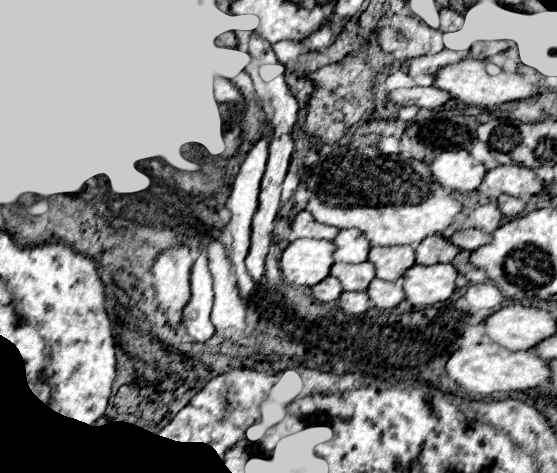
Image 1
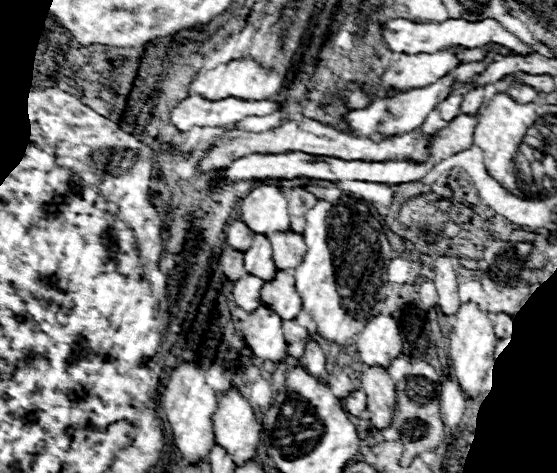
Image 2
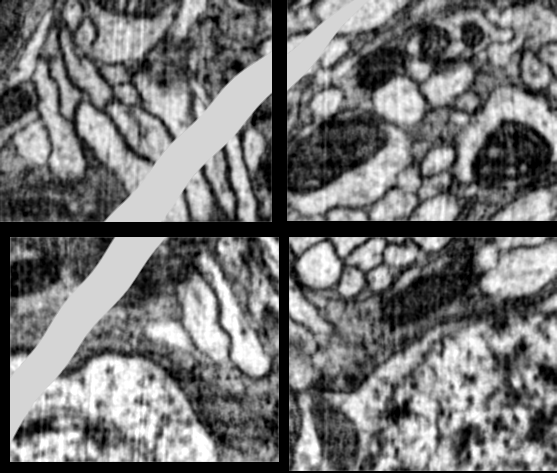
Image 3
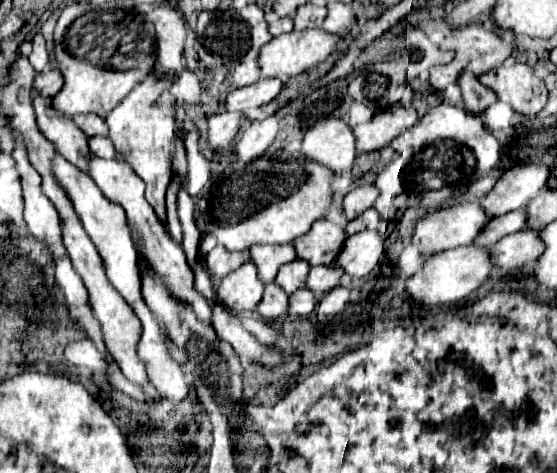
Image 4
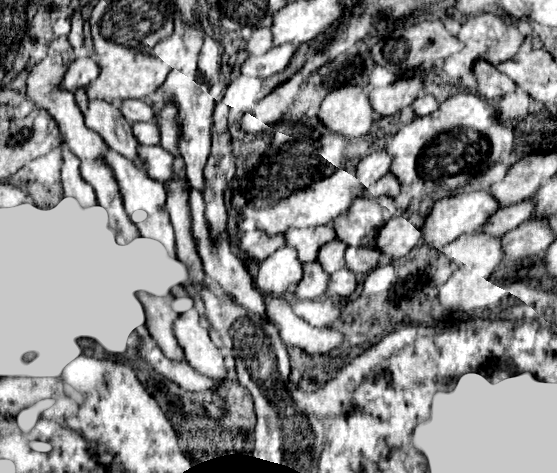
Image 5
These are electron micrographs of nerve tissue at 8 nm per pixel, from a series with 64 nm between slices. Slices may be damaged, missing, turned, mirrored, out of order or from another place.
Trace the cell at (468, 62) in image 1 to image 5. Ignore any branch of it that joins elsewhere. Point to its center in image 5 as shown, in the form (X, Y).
(300, 22)

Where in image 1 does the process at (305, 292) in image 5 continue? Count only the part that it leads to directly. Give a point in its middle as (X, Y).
(328, 291)

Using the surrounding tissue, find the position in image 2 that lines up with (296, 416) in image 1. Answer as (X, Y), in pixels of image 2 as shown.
(112, 229)

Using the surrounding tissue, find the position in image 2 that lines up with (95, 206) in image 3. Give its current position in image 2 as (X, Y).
(345, 45)

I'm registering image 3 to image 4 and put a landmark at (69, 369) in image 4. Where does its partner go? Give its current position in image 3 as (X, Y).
(145, 346)

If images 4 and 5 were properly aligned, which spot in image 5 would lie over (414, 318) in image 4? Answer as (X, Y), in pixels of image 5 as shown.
(454, 321)

